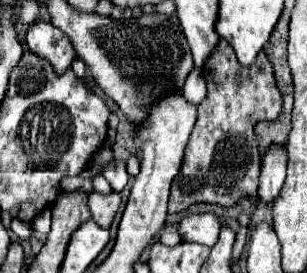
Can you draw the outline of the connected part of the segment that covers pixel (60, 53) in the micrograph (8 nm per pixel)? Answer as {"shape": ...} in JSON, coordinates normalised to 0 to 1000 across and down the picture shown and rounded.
{"shape":[[[124,73],[91,103],[85,168],[98,190],[156,220],[189,278],[202,278],[254,212],[228,139],[195,103],[143,73]]]}

